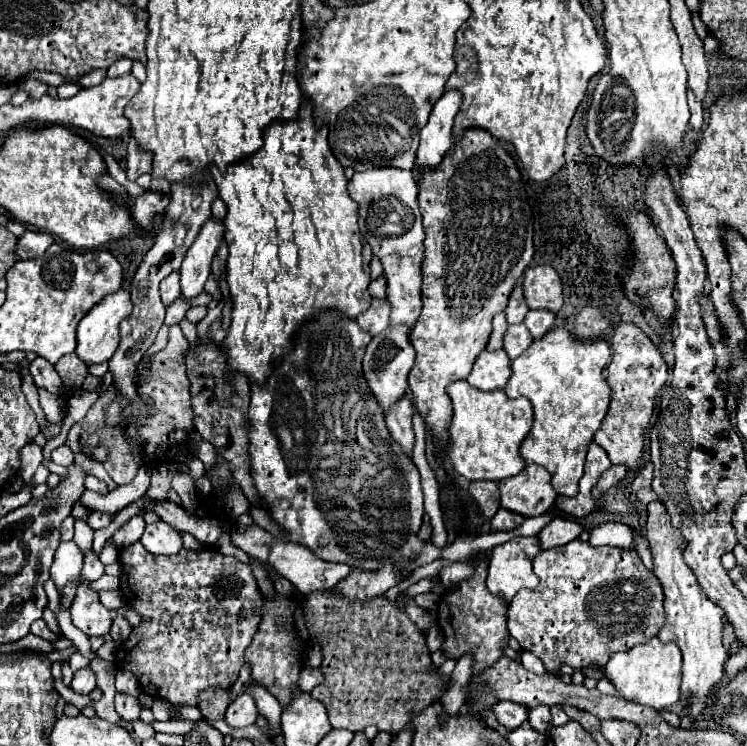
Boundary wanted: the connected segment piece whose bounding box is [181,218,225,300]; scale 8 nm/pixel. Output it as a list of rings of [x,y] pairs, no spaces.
[[[209,218],[193,246],[187,250],[181,264],[181,298],[191,300],[205,290],[205,282],[211,274],[211,260],[225,240],[225,224],[219,218]]]

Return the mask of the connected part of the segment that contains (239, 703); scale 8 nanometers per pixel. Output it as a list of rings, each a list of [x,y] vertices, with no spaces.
[[[243,692],[241,696],[237,696],[237,700],[227,708],[227,714],[225,714],[225,722],[231,728],[251,726],[251,724],[255,724],[255,718],[257,718],[255,700],[247,692]]]

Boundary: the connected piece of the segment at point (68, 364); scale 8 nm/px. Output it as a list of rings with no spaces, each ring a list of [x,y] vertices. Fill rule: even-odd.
[[[77,354],[63,356],[55,364],[55,370],[59,372],[63,384],[69,388],[79,388],[83,384],[83,378],[87,376],[87,364],[83,360],[79,360]]]

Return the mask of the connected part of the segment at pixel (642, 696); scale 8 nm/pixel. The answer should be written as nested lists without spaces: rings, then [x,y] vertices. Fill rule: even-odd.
[[[651,638],[649,642],[633,646],[627,652],[611,654],[605,666],[605,676],[617,688],[617,692],[627,700],[651,706],[655,710],[667,708],[679,700],[681,650],[673,642],[663,644],[659,638]]]

